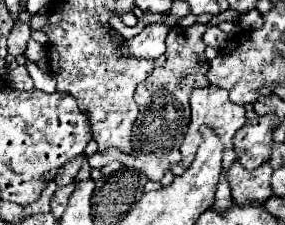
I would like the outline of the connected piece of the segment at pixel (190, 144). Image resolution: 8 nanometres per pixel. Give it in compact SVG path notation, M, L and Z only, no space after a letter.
M209 85L205 89L195 89L191 93L191 123L189 123L189 131L185 133L185 139L183 139L183 145L181 145L181 155L183 157L193 157L197 153L199 141L201 141L201 133L199 133L201 125L207 125L207 127L211 127L211 129L215 129L219 133L219 137L225 147L223 153L223 170L224 172L228 172L231 167L231 161L235 161L237 157L233 140L235 133L245 125L245 107L231 103L227 91L223 91L219 87L211 87Z

